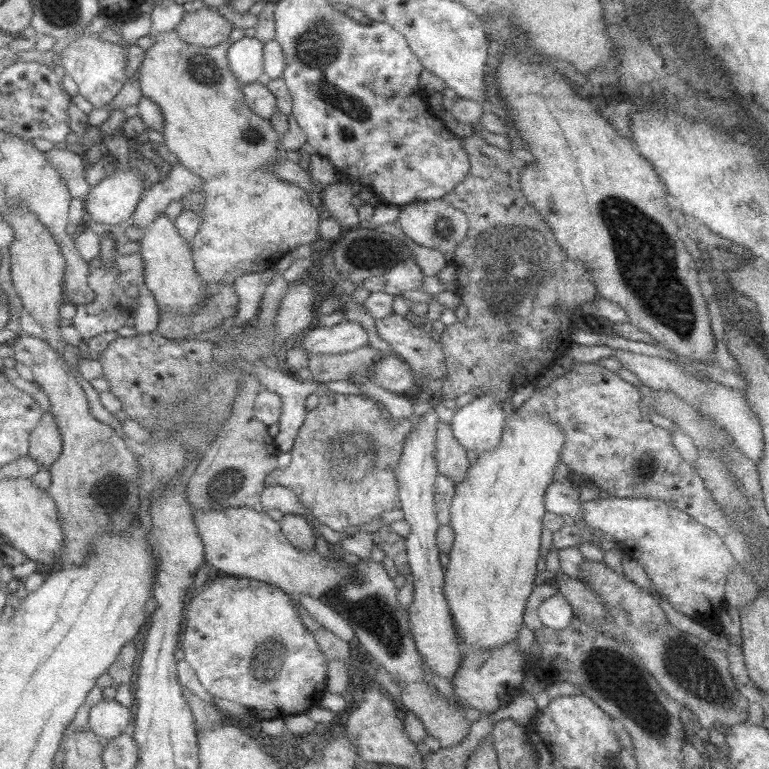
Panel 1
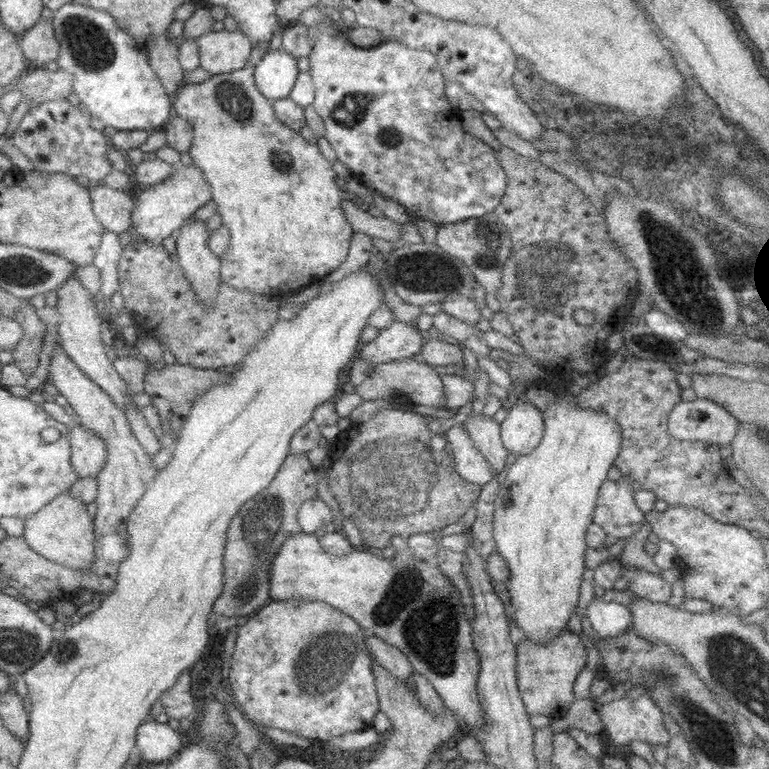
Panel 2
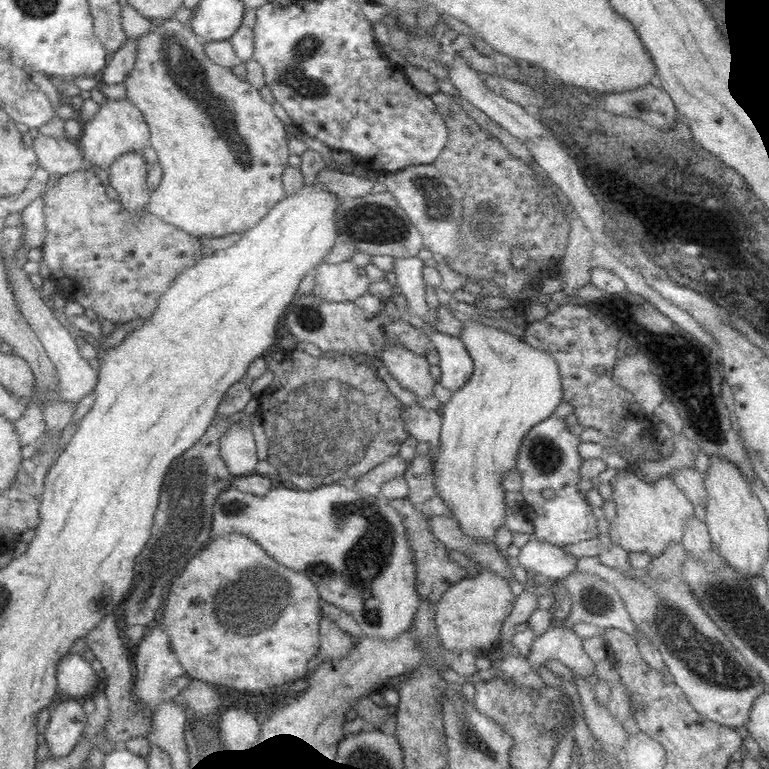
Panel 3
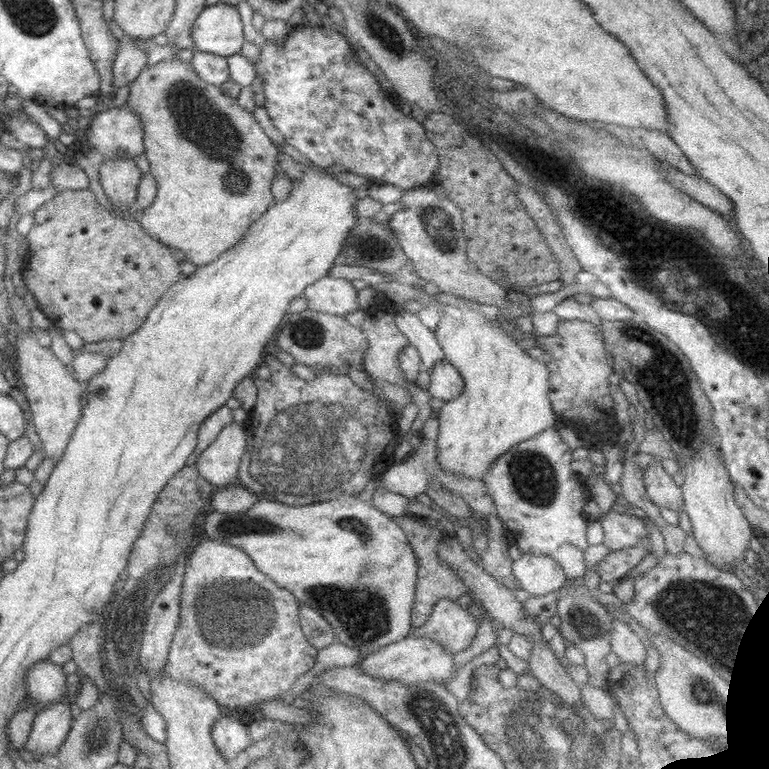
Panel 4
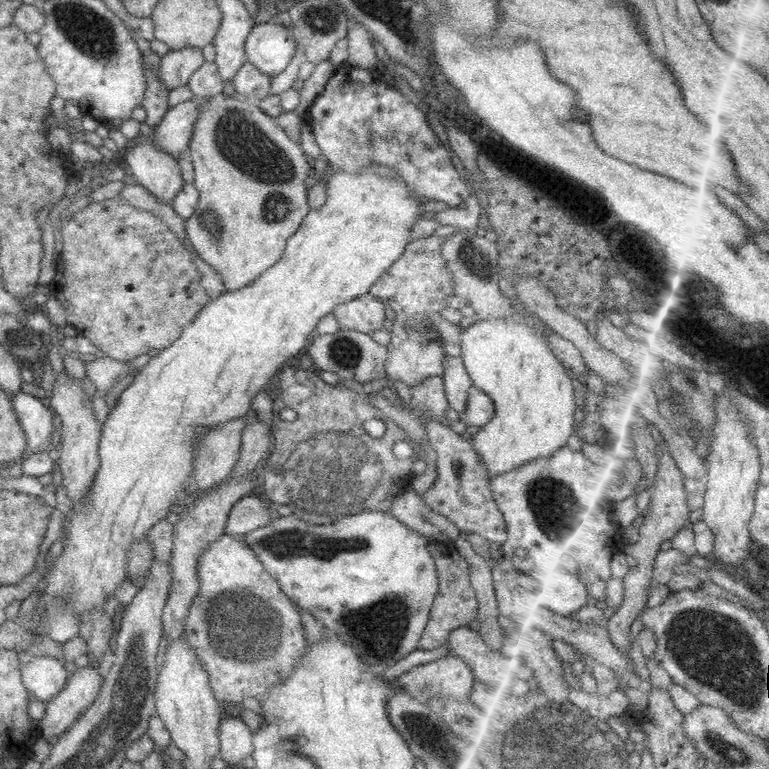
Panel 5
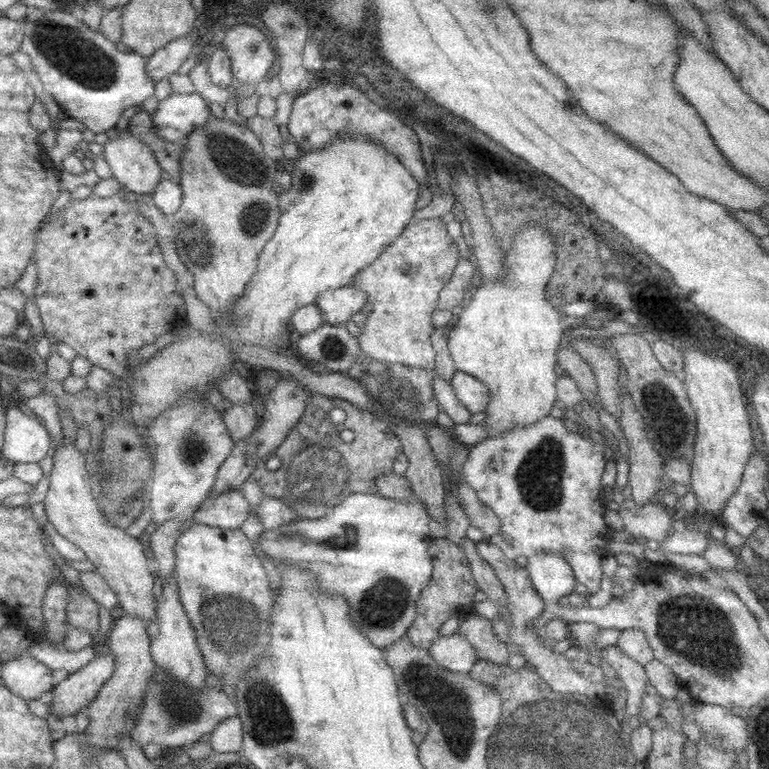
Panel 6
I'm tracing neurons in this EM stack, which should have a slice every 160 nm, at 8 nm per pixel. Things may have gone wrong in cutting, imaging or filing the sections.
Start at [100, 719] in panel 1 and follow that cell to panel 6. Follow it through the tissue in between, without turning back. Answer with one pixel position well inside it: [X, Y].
[29, 677]

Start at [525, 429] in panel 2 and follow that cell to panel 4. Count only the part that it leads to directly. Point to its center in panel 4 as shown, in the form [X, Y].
[446, 384]

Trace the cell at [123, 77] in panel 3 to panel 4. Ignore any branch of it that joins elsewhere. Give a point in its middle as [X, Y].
[132, 59]

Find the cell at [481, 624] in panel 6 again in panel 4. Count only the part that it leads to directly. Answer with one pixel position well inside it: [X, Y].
[453, 628]

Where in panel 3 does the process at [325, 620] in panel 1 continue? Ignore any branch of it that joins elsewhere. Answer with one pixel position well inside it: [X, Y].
[336, 643]

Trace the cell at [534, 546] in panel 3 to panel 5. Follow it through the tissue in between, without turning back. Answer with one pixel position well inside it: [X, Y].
[559, 592]

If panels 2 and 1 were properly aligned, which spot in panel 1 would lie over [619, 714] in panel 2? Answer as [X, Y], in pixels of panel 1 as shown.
[567, 703]

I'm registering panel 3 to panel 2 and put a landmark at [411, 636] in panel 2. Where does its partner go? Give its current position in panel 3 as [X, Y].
[338, 584]

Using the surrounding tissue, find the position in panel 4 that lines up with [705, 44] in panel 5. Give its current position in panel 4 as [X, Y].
[659, 0]

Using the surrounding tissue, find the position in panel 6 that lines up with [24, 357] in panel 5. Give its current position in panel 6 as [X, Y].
[7, 367]

